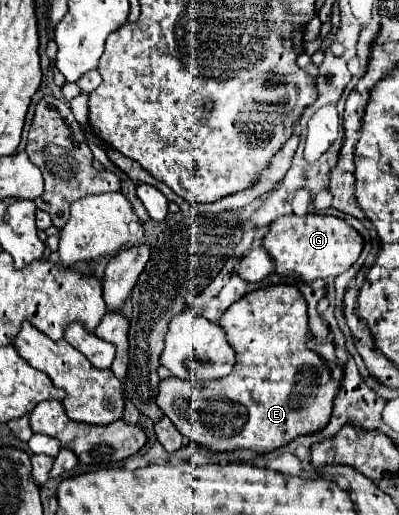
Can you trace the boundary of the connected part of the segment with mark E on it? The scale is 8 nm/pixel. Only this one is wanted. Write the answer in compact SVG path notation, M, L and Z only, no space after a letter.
M269 285L251 291L237 303L233 303L219 319L227 333L227 341L237 355L233 371L219 381L205 381L191 389L191 381L177 377L163 379L159 383L157 405L171 419L171 423L195 445L203 445L211 451L235 451L253 449L257 453L271 453L301 435L321 431L331 417L331 407L339 383L331 377L331 371L317 353L307 349L307 303L293 285Z

